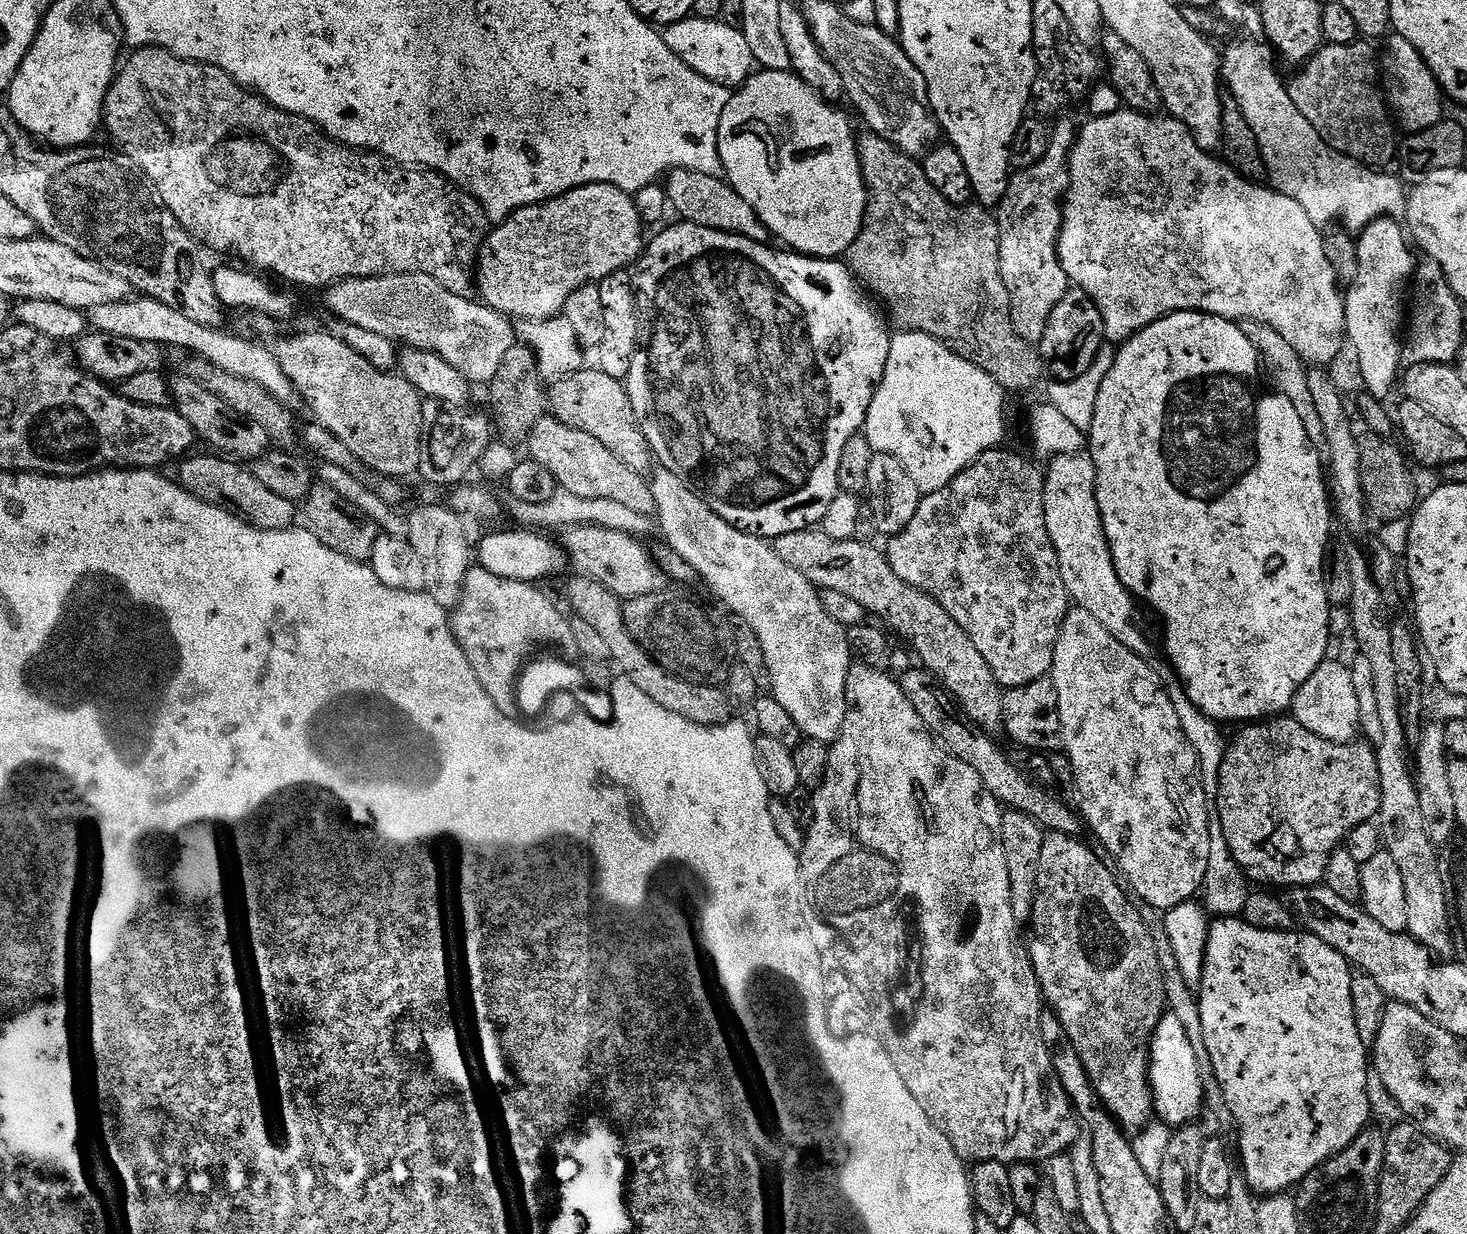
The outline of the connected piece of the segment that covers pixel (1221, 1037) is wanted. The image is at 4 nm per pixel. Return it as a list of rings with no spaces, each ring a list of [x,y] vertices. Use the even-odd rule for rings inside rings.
[[[1226,916],[1211,921],[1208,948],[1205,950],[1204,977],[1198,987],[1201,1010],[1202,1033],[1205,1035],[1206,1049],[1209,1050],[1214,1071],[1221,1083],[1226,1101],[1230,1104],[1240,1128],[1239,1163],[1242,1165],[1248,1187],[1261,1197],[1273,1197],[1287,1193],[1287,1188],[1295,1189],[1316,1168],[1337,1156],[1344,1148],[1349,1148],[1365,1128],[1369,1127],[1368,1115],[1372,1104],[1368,1101],[1368,1072],[1370,1076],[1370,1052],[1358,1038],[1358,1026],[1354,1026],[1354,1002],[1350,994],[1353,969],[1346,958],[1338,954],[1326,942],[1303,930],[1266,930],[1247,924],[1242,918]]]

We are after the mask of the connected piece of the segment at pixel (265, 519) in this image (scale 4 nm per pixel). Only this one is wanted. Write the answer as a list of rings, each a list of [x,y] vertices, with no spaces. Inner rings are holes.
[[[216,454],[196,455],[189,455],[181,463],[185,464],[181,466],[178,477],[180,487],[185,488],[190,495],[210,506],[218,506],[222,511],[244,521],[249,528],[257,528],[263,532],[287,532],[297,523],[297,505],[286,502],[286,498],[281,498],[271,490],[266,490],[266,486],[262,486],[262,482],[258,482],[258,478],[254,478],[247,467]]]

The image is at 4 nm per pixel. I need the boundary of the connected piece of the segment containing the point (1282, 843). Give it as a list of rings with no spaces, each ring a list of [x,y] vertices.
[[[1284,714],[1279,718],[1268,718],[1263,722],[1253,723],[1236,741],[1227,745],[1224,761],[1220,767],[1220,791],[1214,801],[1214,812],[1220,816],[1223,833],[1229,844],[1229,854],[1245,873],[1257,876],[1268,884],[1288,884],[1287,886],[1316,886],[1324,880],[1324,872],[1328,868],[1328,860],[1347,841],[1350,830],[1369,823],[1380,811],[1380,775],[1376,761],[1376,749],[1371,743],[1349,742],[1335,744],[1329,740],[1318,738],[1318,734],[1310,734],[1291,715]]]

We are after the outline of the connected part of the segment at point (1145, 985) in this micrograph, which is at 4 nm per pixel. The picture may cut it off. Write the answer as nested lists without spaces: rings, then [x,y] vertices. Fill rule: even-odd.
[[[1048,832],[1044,837],[1041,861],[1038,865],[1035,915],[1038,920],[1040,918],[1040,932],[1048,939],[1048,948],[1035,949],[1033,947],[1031,949],[1032,966],[1036,969],[1036,977],[1041,982],[1043,999],[1046,1001],[1047,1007],[1049,1004],[1056,1011],[1061,1026],[1068,1031],[1067,1043],[1072,1044],[1074,1050],[1082,1058],[1082,1066],[1090,1078],[1092,1089],[1096,1092],[1096,1097],[1100,1099],[1104,1111],[1120,1125],[1125,1133],[1139,1134],[1154,1120],[1152,1083],[1148,1077],[1148,1062],[1152,1036],[1156,1033],[1156,1027],[1159,1026],[1160,1019],[1166,1015],[1164,982],[1161,976],[1160,960],[1147,922],[1136,909],[1135,903],[1131,899],[1128,901],[1129,893],[1122,887],[1121,881],[1114,875],[1113,869],[1111,867],[1108,869],[1082,841],[1083,839],[1058,834],[1057,832]]]

